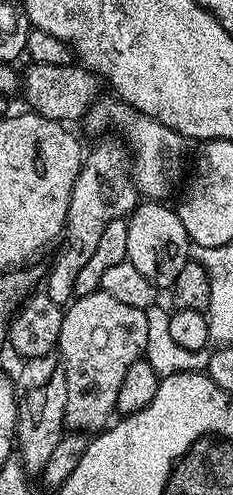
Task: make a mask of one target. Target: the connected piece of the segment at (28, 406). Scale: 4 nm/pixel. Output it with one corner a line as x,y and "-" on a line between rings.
55,352
47,353
45,357
29,357
23,365
20,381
18,377
22,392
18,397
20,418
16,424
16,449
19,460
24,462
29,474
40,475
50,459
50,451
54,450
66,432
66,375

